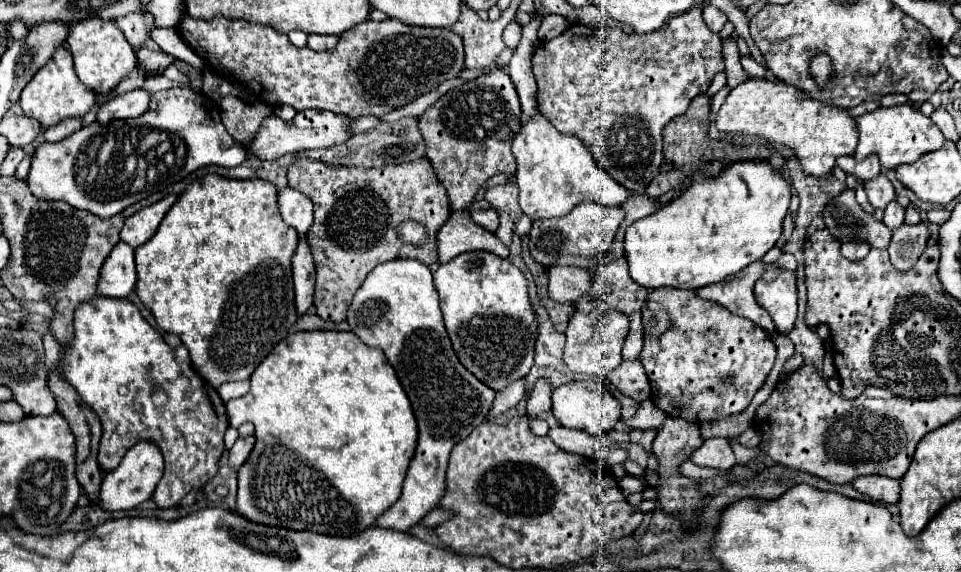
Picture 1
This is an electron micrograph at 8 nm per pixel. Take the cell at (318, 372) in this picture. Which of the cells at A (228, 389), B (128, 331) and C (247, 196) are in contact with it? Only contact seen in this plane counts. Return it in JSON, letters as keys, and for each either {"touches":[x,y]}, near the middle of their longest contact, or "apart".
{"A":{"touches":[243,395]},"B":{"touches":[226,414]},"C":{"touches":[269,352]}}

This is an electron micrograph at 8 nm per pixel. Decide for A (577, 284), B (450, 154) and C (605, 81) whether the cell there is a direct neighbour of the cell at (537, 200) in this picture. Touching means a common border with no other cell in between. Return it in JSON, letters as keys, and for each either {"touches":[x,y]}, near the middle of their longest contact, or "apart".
{"A":"apart","B":{"touches":[513,154]},"C":{"touches":[588,150]}}

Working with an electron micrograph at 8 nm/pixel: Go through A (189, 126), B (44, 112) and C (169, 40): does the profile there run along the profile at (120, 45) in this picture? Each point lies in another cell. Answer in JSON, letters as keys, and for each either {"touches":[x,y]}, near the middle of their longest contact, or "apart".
{"A":"apart","B":{"touches":[76,73]},"C":"apart"}

